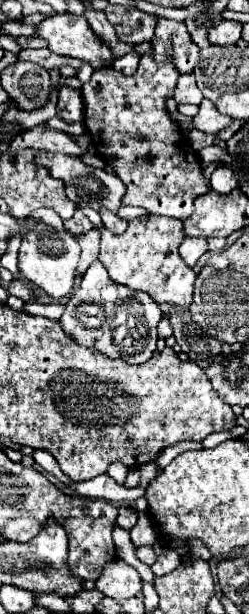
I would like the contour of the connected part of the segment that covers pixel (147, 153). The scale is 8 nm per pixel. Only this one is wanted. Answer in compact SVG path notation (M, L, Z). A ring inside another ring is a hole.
M153 53L141 55L141 63L135 75L127 77L113 67L105 67L93 73L91 81L83 85L83 101L85 101L85 125L91 135L91 143L99 155L115 169L119 179L125 183L127 191L123 195L123 205L143 207L149 213L187 219L193 213L193 201L211 189L209 179L203 177L203 167L199 163L197 153L193 151L189 139L183 135L179 123L175 123L167 111L165 101L173 97L173 89L177 85L179 71L173 63L159 63L153 59Z

